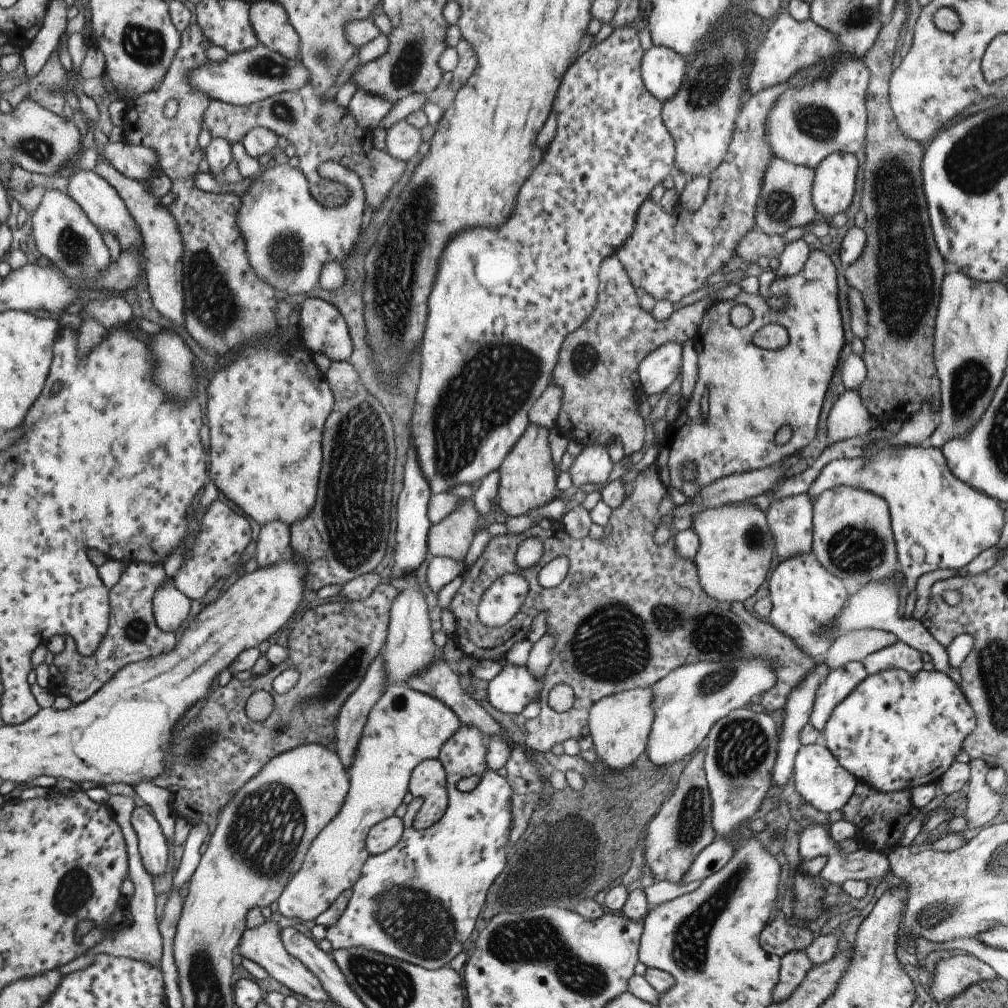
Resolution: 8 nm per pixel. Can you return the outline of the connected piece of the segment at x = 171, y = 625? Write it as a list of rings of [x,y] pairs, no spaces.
[[[171,578],[165,579],[154,590],[152,598],[155,624],[165,632],[174,632],[191,610],[190,600],[173,584]]]

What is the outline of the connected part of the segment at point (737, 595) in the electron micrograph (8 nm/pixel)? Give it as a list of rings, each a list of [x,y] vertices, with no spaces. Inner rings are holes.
[[[725,505],[713,509],[705,509],[695,513],[692,528],[698,536],[698,549],[693,557],[693,562],[698,576],[699,586],[703,592],[713,600],[719,602],[745,602],[765,582],[767,570],[771,566],[774,540],[771,536],[764,512],[754,505],[742,506]]]

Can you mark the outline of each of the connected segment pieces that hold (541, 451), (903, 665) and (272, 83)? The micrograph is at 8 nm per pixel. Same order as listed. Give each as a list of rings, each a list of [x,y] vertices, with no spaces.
[[[528,423],[498,468],[496,508],[500,516],[516,517],[529,513],[535,507],[547,504],[555,492],[555,466],[547,443],[548,428]]]
[[[895,641],[881,650],[868,654],[861,662],[867,674],[894,668],[908,672],[910,675],[919,672],[923,663],[920,652],[901,641]]]
[[[257,44],[248,51],[228,54],[225,60],[217,64],[207,62],[203,66],[191,69],[185,78],[193,88],[204,92],[210,100],[217,99],[232,105],[248,105],[271,95],[299,91],[310,82],[310,72],[300,59],[289,59]]]

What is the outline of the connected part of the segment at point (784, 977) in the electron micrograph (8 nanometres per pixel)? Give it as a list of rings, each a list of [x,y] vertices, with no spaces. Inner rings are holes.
[[[791,951],[780,957],[778,981],[772,990],[772,1002],[788,997],[803,980],[810,966],[811,964],[804,951]]]

